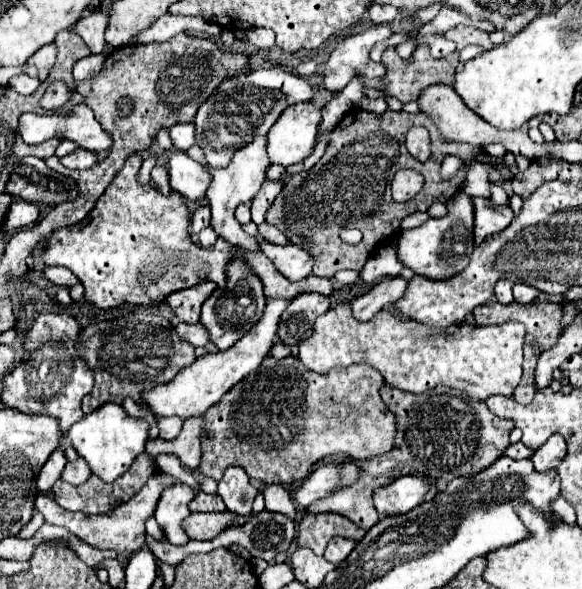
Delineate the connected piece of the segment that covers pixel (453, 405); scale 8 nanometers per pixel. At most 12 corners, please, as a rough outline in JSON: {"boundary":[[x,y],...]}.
{"boundary":[[382,385],[394,447],[314,501],[370,529],[374,489],[402,475],[472,477],[510,445],[510,419],[468,395]]}

